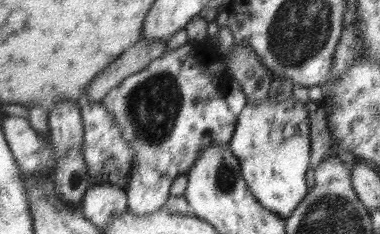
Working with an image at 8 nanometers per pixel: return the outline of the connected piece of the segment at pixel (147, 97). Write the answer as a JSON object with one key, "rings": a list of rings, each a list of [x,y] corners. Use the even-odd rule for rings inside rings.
{"rings":[[[187,43],[184,46],[178,47],[174,50],[164,52],[158,59],[154,59],[152,63],[149,63],[144,69],[129,75],[126,79],[123,79],[116,87],[113,87],[104,96],[104,99],[100,103],[108,109],[108,113],[112,115],[114,123],[120,127],[122,131],[122,139],[134,149],[134,162],[132,162],[132,168],[130,168],[130,182],[127,187],[127,209],[130,212],[134,212],[136,215],[148,215],[152,214],[160,208],[164,207],[164,202],[170,197],[170,188],[172,182],[182,174],[188,173],[188,170],[192,168],[196,158],[200,156],[200,152],[204,151],[210,144],[226,144],[229,146],[230,138],[232,138],[234,130],[236,129],[237,117],[232,114],[228,104],[226,104],[226,98],[228,87],[230,86],[231,78],[226,73],[227,66],[222,61],[222,55],[216,47],[212,47],[212,44],[205,45],[203,43]]]}

